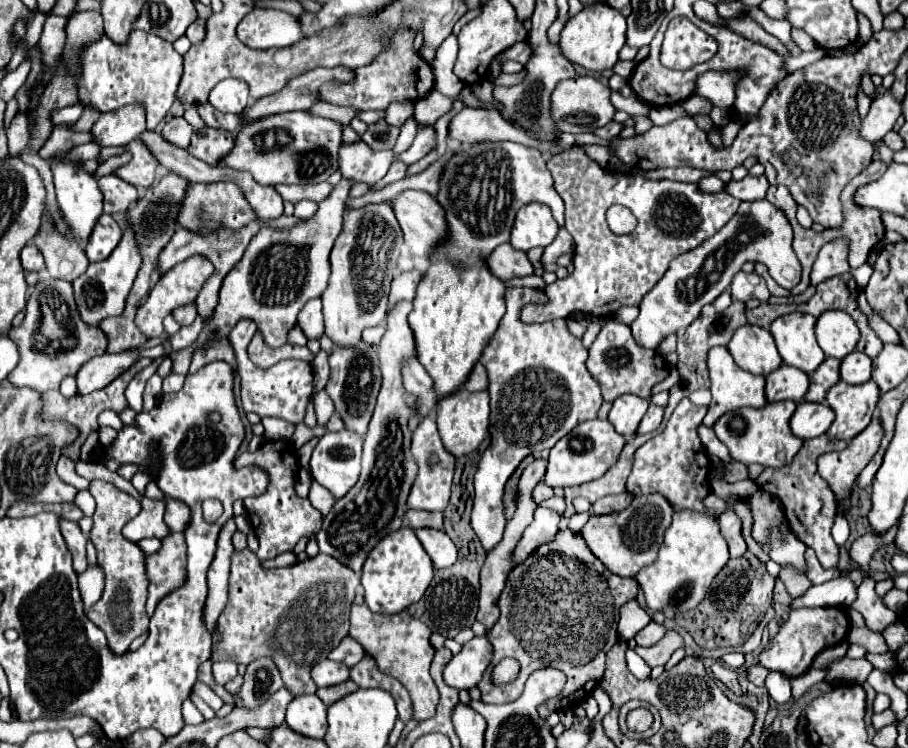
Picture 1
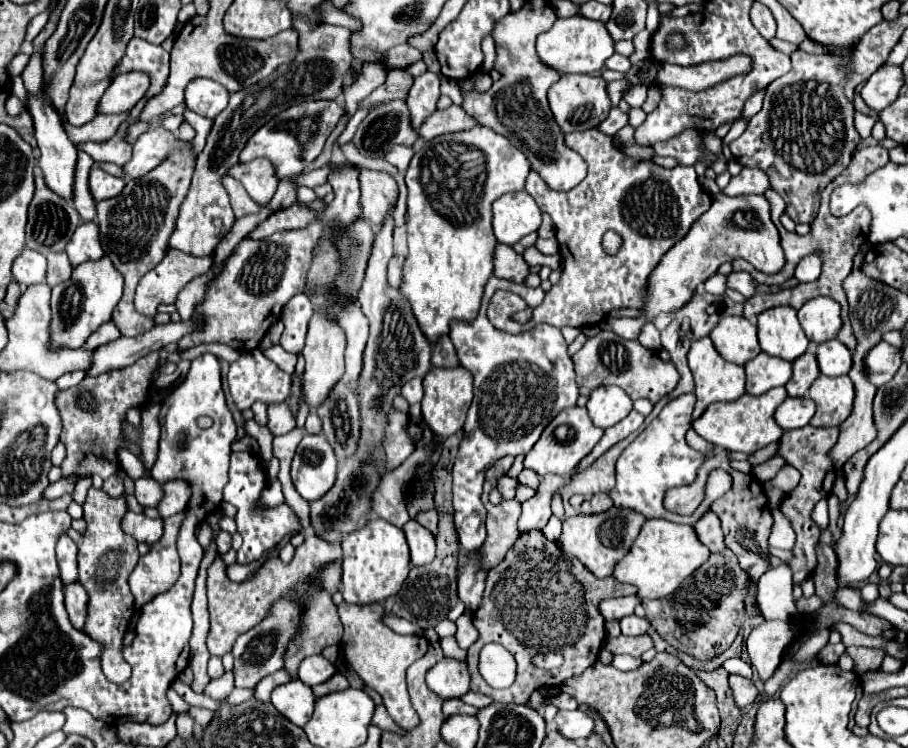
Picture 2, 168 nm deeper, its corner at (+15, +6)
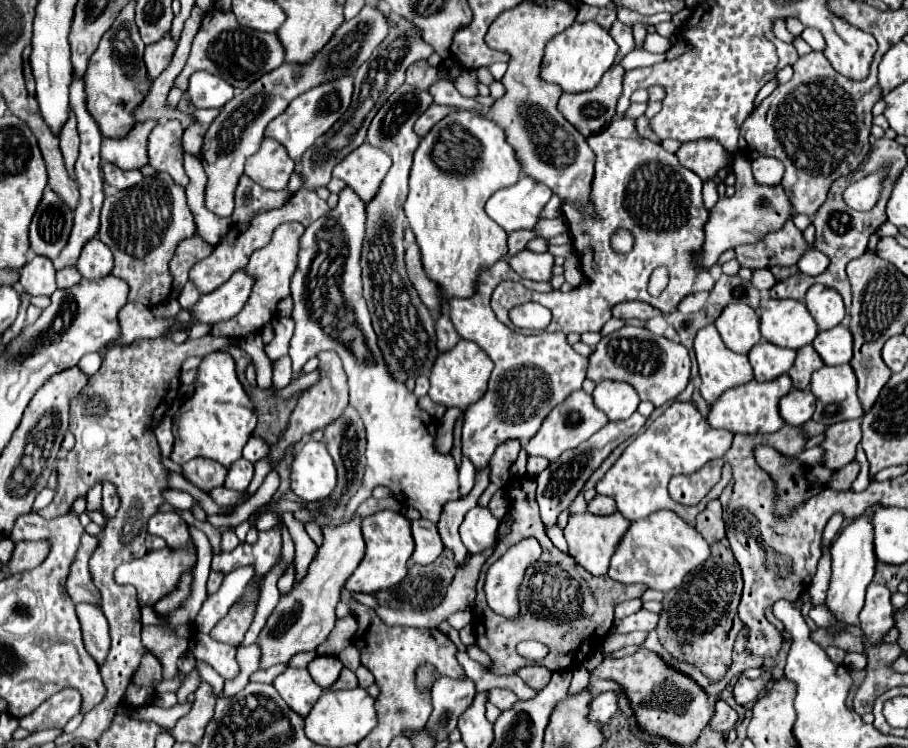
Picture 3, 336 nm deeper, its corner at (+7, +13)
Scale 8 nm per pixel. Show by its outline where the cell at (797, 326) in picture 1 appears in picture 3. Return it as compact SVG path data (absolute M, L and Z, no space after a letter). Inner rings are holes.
M761 300L761 334L767 342L799 350L817 336L817 322L799 300Z

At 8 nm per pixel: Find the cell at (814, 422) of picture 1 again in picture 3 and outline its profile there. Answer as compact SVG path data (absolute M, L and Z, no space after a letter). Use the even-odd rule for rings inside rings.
M791 390L785 398L779 402L779 414L785 420L785 424L791 426L801 426L807 420L811 420L815 410L815 396L811 392L801 392L801 390Z

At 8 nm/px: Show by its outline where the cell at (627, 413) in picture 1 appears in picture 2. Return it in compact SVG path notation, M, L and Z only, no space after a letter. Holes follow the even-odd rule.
M597 387L587 401L587 409L591 421L597 427L607 429L629 415L633 401L619 387Z

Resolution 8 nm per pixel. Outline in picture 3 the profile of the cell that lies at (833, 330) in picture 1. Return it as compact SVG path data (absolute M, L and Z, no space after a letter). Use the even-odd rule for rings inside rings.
M815 284L807 290L805 304L807 304L811 316L815 318L815 322L819 324L819 330L829 330L829 328L841 324L841 320L845 316L845 306L843 306L841 294L837 294L837 290L827 288L823 284Z

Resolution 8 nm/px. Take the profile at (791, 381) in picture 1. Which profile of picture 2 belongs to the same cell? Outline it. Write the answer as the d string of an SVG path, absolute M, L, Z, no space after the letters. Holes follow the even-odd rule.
M759 353L753 361L745 365L747 373L747 393L763 395L773 387L781 387L791 379L791 363L767 353Z

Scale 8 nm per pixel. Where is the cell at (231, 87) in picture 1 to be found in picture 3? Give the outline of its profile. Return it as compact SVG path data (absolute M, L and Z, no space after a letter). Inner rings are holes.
M195 72L189 78L187 94L195 108L223 108L233 98L233 86L213 74Z

